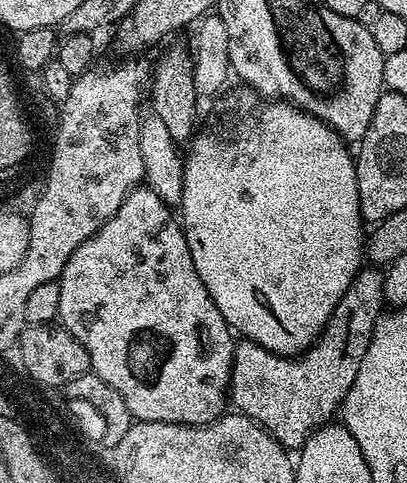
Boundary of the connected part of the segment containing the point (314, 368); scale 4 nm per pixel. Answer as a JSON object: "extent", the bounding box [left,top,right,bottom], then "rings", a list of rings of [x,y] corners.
{"extent":[230,269,385,451],"rings":[[[360,269],[315,343],[301,356],[274,354],[255,342],[240,341],[231,365],[230,405],[258,422],[288,451],[298,451],[310,434],[328,425],[334,419],[331,417],[340,413],[349,388],[353,388],[353,380],[357,380],[357,368],[365,360],[371,334],[385,310],[384,277],[382,269]]]}

